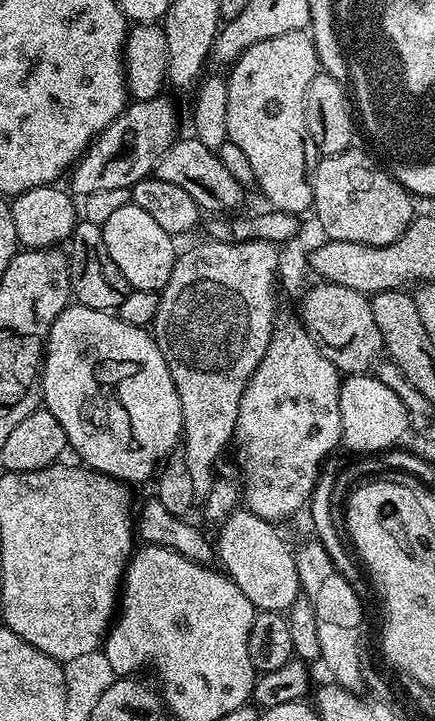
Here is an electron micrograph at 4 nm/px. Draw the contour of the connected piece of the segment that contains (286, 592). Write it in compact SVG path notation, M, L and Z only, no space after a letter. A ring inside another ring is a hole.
M237 510L232 512L219 525L220 541L217 539L214 544L215 551L218 553L218 560L221 560L223 571L250 598L250 602L256 609L262 612L282 612L287 613L292 604L301 599L302 589L298 578L298 559L297 553L292 553L292 548L280 537L280 532L275 523L270 520L258 518L258 514L247 510Z

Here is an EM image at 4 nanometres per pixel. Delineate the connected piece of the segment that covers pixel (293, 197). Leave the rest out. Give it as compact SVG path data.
M297 31L284 34L278 34L277 37L266 38L265 41L255 42L245 52L241 53L231 65L230 71L227 73L226 79L229 90L229 101L227 103L226 113L226 130L228 131L228 139L232 140L235 146L246 154L247 161L250 162L253 170L253 178L255 187L260 187L260 192L269 200L271 207L284 213L296 214L296 212L309 211L312 208L312 170L314 167L313 157L308 157L310 153L310 141L308 131L306 130L306 114L304 113L304 99L306 98L306 90L310 86L310 82L316 76L318 71L318 63L315 54L315 46L312 38L307 31Z

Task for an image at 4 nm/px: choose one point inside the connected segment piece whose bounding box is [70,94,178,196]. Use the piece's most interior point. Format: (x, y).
(128, 150)

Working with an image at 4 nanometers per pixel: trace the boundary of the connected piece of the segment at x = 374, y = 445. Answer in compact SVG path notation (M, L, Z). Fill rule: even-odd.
M348 374L340 382L340 438L343 447L348 447L356 454L381 454L395 449L404 435L409 435L410 421L406 406L402 406L402 398L386 386L381 377L375 374Z

